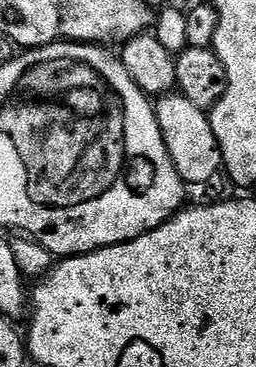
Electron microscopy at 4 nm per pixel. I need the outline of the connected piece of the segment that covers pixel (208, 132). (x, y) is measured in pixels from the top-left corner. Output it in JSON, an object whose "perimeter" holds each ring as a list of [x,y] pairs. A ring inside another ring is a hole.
{"perimeter":[[[177,93],[161,96],[157,100],[156,110],[160,133],[164,137],[164,145],[172,157],[172,165],[176,173],[180,173],[183,183],[210,183],[223,170],[220,145],[216,141],[216,133],[210,124],[207,112],[196,109],[192,101]]]}

